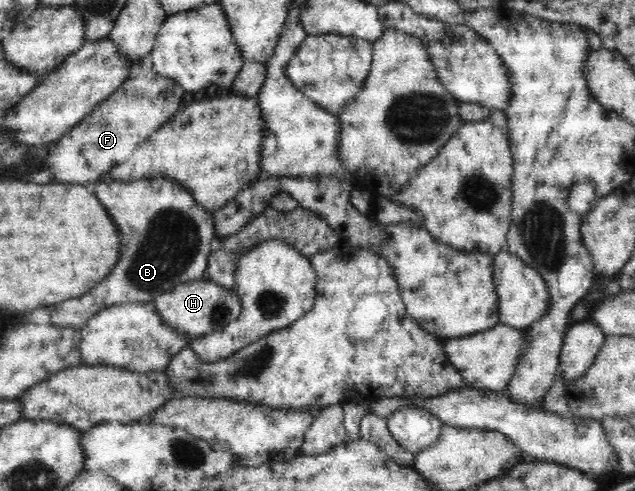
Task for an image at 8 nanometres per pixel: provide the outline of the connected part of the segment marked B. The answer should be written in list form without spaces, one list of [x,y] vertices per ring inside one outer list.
[[[160,176],[131,182],[116,180],[114,183],[96,183],[96,195],[102,205],[108,209],[110,217],[120,229],[122,235],[122,257],[116,269],[90,293],[78,299],[64,301],[60,305],[50,307],[50,319],[54,325],[81,329],[81,327],[102,309],[110,305],[150,303],[162,293],[166,293],[179,283],[205,279],[210,257],[212,239],[216,236],[212,214],[204,209],[192,197],[186,188],[176,180]]]

